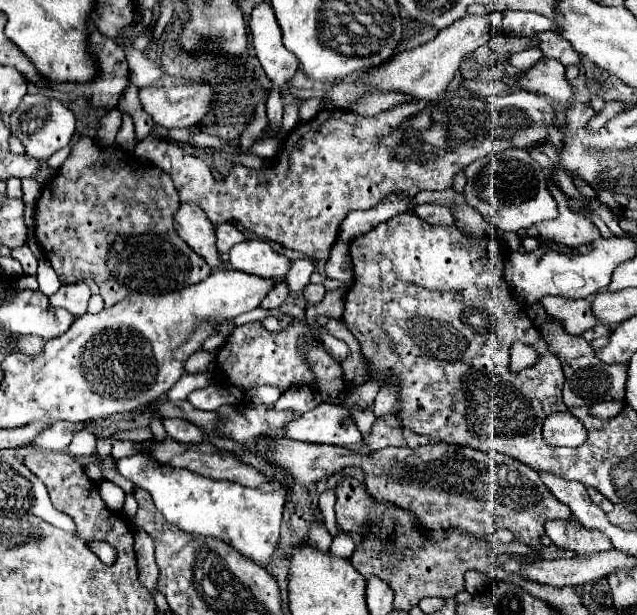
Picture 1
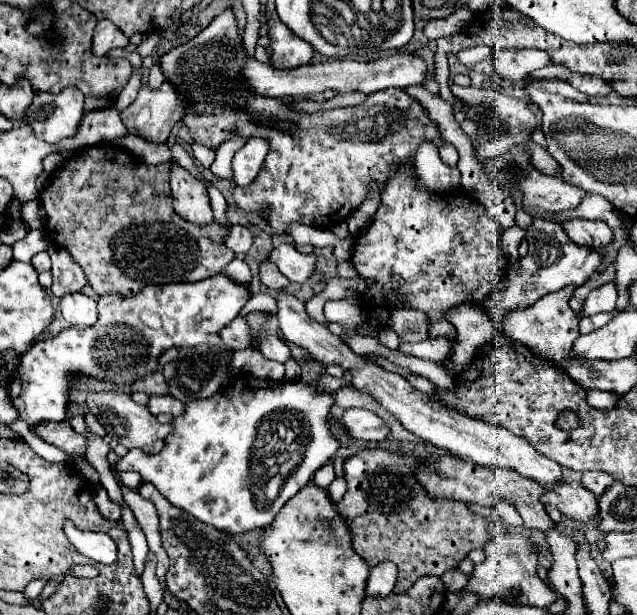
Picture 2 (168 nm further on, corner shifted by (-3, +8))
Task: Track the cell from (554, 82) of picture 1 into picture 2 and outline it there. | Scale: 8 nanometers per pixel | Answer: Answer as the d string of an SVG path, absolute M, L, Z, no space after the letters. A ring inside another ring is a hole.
M535 48L523 50L497 50L495 52L495 66L503 74L503 78L511 82L521 82L531 76L533 70L549 66L551 58L547 52Z

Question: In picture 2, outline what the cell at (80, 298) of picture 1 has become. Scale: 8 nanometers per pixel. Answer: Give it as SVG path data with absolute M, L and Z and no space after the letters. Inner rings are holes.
M71 292L65 294L59 300L59 308L63 318L69 324L83 324L83 326L91 326L97 320L97 302L81 292Z

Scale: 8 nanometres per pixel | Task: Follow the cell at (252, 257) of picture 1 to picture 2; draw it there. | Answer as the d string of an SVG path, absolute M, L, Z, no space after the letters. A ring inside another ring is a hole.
M281 244L273 248L265 258L271 258L275 266L291 280L291 282L305 282L315 270L315 256L301 254L291 244Z

